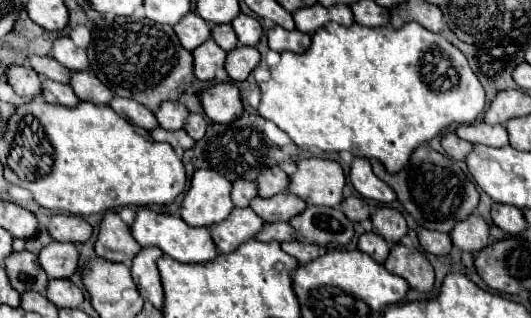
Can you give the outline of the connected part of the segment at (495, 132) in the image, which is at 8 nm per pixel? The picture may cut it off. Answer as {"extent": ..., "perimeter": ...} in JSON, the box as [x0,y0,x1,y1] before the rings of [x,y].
{"extent":[456,121,510,147],"perimeter":[[[476,121],[472,125],[458,125],[456,135],[460,139],[466,139],[470,143],[480,143],[488,147],[506,147],[510,145],[508,141],[508,131],[502,125],[488,125],[484,121]]]}

